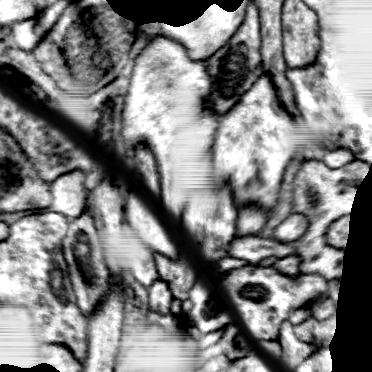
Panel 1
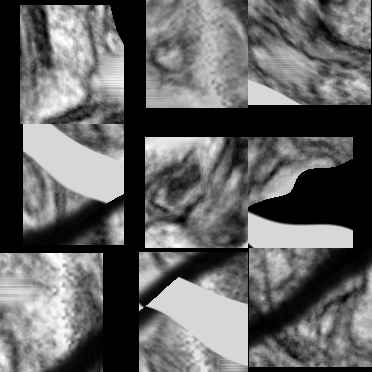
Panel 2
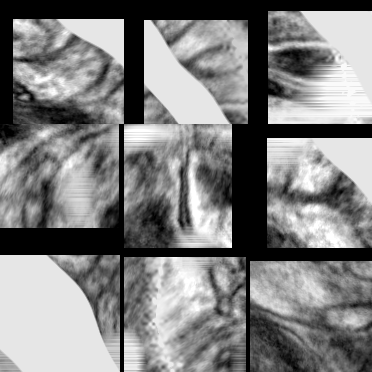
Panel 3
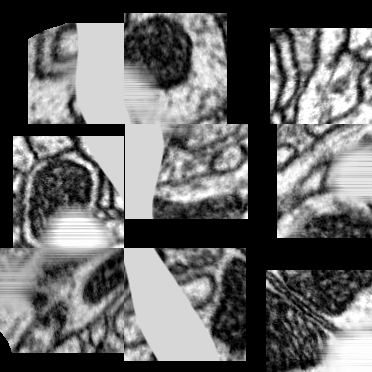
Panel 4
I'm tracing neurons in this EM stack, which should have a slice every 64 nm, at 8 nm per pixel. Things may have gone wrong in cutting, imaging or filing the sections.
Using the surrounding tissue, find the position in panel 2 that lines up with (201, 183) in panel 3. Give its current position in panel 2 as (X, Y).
(44, 102)

